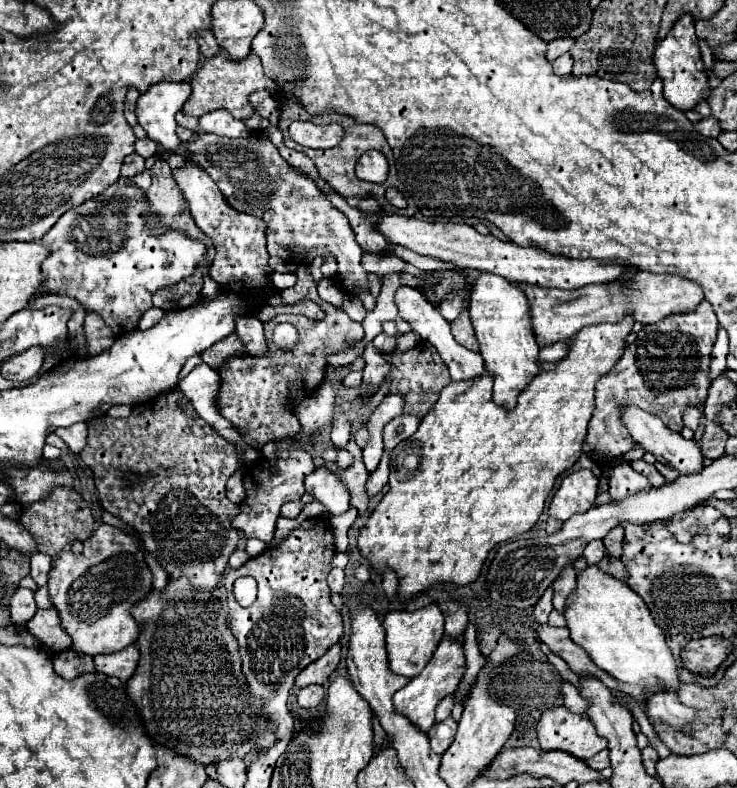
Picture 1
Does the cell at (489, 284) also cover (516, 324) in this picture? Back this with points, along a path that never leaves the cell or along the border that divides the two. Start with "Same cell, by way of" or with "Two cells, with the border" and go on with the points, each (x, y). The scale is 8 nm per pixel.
Same cell, by way of (507, 304)

